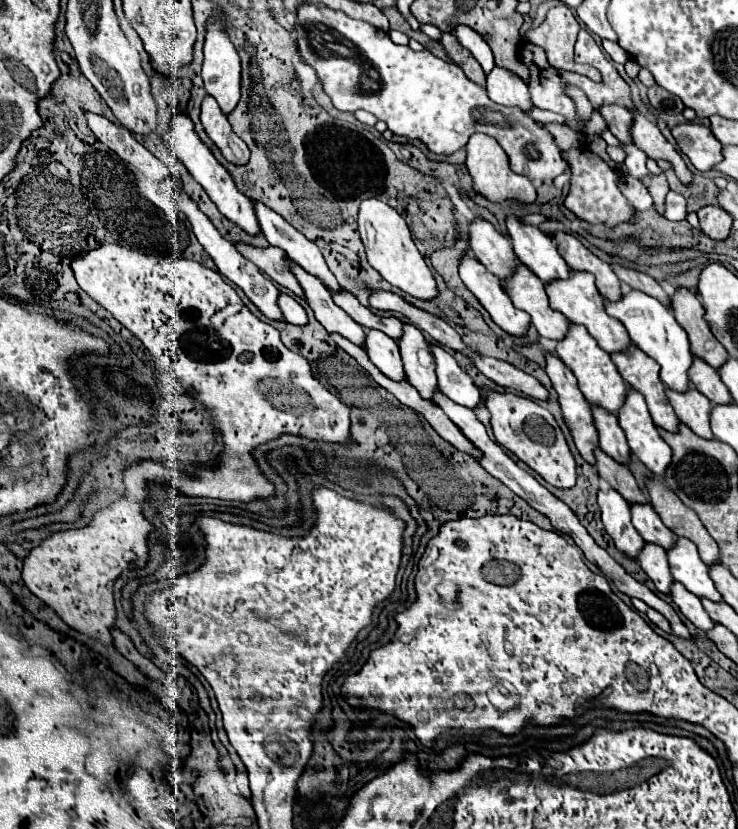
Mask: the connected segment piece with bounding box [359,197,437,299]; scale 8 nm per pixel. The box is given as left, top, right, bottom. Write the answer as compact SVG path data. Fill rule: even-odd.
M375 197L361 201L359 233L361 233L365 253L367 253L371 267L375 267L383 279L387 279L391 285L397 285L401 291L405 291L413 297L419 297L419 299L437 297L435 279L433 279L427 263L423 261L421 253L417 251L405 219L395 209L391 209L387 203L383 203Z

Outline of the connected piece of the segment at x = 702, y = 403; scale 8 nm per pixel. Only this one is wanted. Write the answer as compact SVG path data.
M669 387L665 389L667 399L671 403L671 407L675 409L677 417L689 425L697 435L705 437L705 439L713 439L711 427L709 427L709 411L711 411L711 401L699 393L697 389L691 387L691 391L671 391Z

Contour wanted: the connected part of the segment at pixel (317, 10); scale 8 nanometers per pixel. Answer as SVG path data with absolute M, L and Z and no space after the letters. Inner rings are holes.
M303 3L297 11L297 21L295 29L299 33L297 43L303 59L317 71L319 79L323 81L325 93L331 97L333 105L341 111L357 111L365 109L373 113L379 121L385 121L389 131L395 135L405 135L409 139L421 139L433 153L443 153L449 155L469 141L473 133L485 133L491 135L499 141L499 145L505 149L509 155L511 169L515 173L521 173L529 177L531 181L553 181L557 175L565 173L567 161L563 159L561 147L555 143L551 133L535 119L531 119L525 111L519 111L519 107L503 107L497 105L495 101L489 99L487 91L473 83L471 79L465 77L463 69L457 67L455 63L447 63L427 49L423 51L413 51L407 45L395 45L385 31L375 29L373 25L365 21L355 21L339 11L313 5L313 3Z

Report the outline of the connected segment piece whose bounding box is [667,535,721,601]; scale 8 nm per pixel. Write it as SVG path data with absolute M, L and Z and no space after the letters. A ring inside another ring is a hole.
M675 535L675 547L667 549L667 561L671 563L673 579L683 583L691 593L697 597L707 597L711 601L721 601L721 595L717 593L695 543Z

